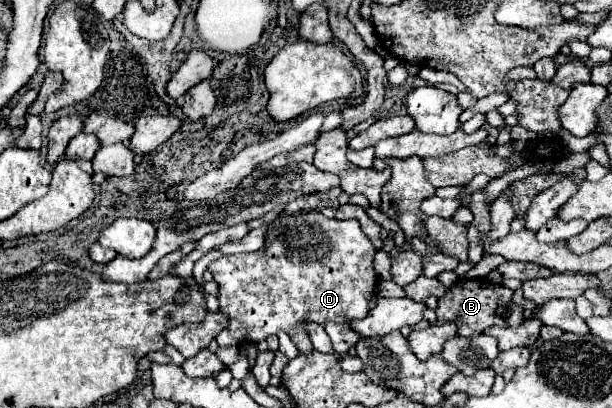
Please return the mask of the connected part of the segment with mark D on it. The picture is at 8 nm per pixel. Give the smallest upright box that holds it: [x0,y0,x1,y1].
[208,215,376,351]

